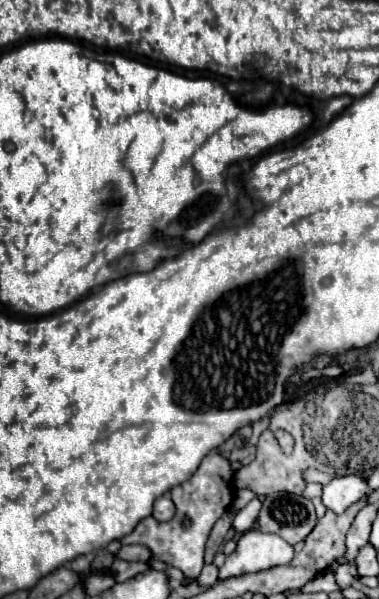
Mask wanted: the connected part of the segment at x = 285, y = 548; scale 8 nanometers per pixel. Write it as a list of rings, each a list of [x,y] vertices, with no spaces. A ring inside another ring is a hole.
[[[248,531],[238,539],[236,551],[226,557],[226,563],[220,567],[220,579],[230,579],[230,577],[240,577],[246,573],[258,573],[276,565],[286,565],[294,557],[294,549],[290,543],[286,543],[282,537],[272,535],[272,533],[262,533],[262,531]]]

